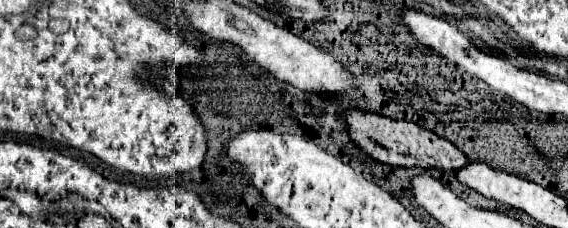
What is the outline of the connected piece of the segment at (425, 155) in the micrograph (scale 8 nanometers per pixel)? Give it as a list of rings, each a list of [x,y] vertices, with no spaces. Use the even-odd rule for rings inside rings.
[[[349,111],[347,125],[349,125],[349,137],[363,151],[367,151],[373,159],[393,167],[423,167],[423,169],[439,169],[445,173],[457,173],[459,169],[469,165],[465,153],[459,151],[451,141],[441,139],[433,131],[423,129],[409,121],[395,121],[367,111]]]

